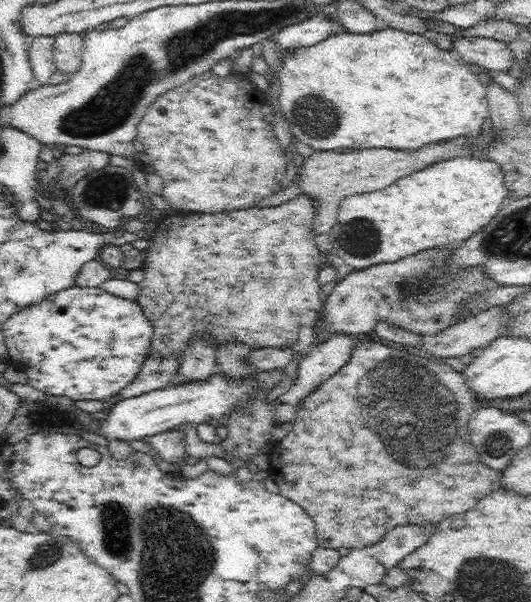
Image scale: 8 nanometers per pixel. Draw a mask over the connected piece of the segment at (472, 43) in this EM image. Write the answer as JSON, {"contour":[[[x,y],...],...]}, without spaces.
{"contour":[[[461,33],[452,36],[454,51],[458,51],[464,60],[477,64],[488,71],[506,71],[513,64],[512,51],[505,42],[486,37],[464,37]]]}

